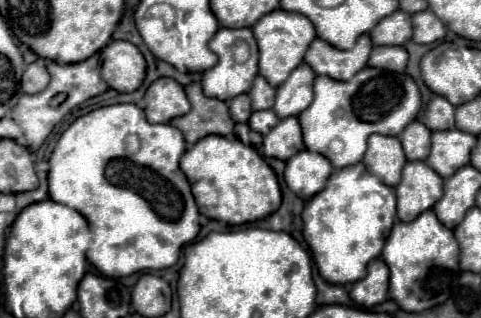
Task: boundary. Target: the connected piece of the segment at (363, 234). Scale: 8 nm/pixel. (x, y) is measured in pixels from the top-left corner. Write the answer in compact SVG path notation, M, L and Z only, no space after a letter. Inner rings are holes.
M360 161L334 171L326 187L316 193L302 211L304 239L312 251L320 275L334 285L346 285L366 275L366 265L382 253L386 235L396 219L396 193L372 175Z

